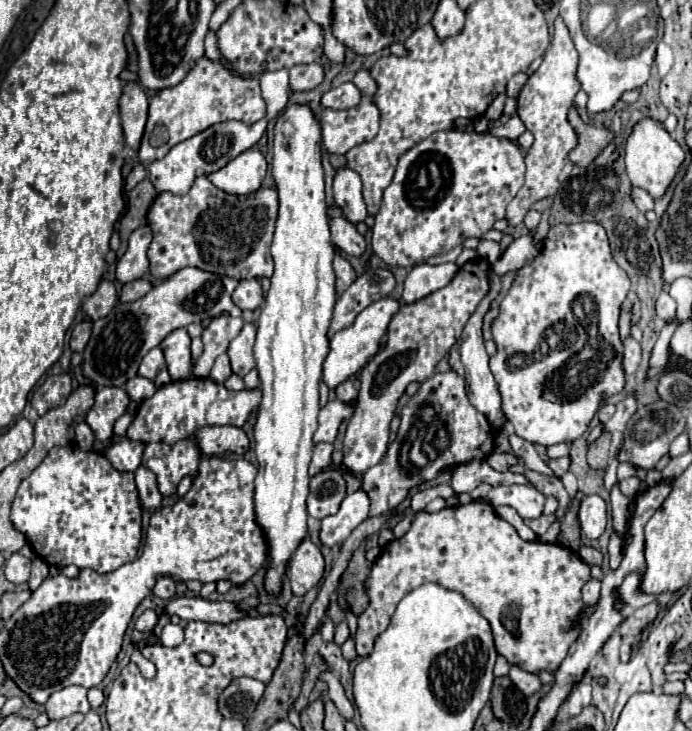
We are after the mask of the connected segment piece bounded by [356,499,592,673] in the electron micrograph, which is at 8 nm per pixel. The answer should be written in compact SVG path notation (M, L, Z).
M476 499L458 507L444 507L436 513L416 511L408 533L402 539L394 539L384 546L376 546L366 552L366 557L374 563L368 577L370 605L358 617L356 651L366 657L374 649L374 641L386 631L398 603L412 589L432 581L448 589L456 589L476 605L476 609L488 619L494 631L494 643L498 655L506 657L510 665L516 665L528 673L558 671L570 645L580 635L582 619L582 587L592 579L590 565L586 565L580 555L568 547L556 543L524 541L518 537L516 529L506 523L488 501Z

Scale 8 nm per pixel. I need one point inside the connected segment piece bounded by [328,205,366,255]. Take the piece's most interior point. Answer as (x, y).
(345, 236)

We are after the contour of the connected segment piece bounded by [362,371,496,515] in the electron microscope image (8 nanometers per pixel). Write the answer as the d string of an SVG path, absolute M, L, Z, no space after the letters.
M456 371L434 373L422 381L400 417L402 423L398 437L390 443L384 461L362 475L362 489L370 497L370 515L396 509L412 487L434 479L440 471L444 471L444 467L448 469L464 461L486 459L494 451L496 431L492 431L488 419L470 405L466 381Z

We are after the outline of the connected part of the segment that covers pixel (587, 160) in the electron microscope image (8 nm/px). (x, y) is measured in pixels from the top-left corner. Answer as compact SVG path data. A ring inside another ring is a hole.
M574 107L568 113L568 121L578 135L578 145L570 151L570 161L578 167L588 167L602 153L602 149L614 139L614 133L606 127L594 127L584 123Z

